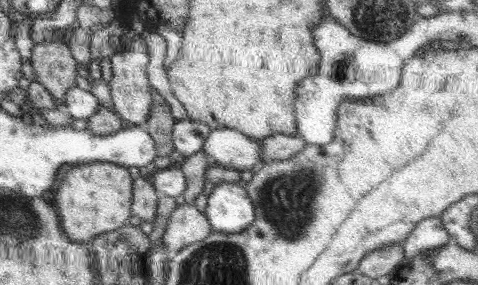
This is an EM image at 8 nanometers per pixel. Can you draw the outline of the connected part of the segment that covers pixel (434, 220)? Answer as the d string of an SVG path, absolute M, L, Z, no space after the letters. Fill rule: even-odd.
M441 216L428 217L428 219L420 221L403 243L404 259L400 265L403 265L404 263L408 264L415 255L418 255L418 253L423 250L441 248L443 245L450 243L451 239L451 235L444 229Z

